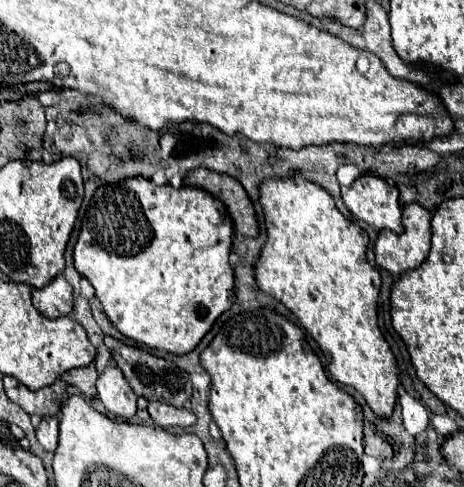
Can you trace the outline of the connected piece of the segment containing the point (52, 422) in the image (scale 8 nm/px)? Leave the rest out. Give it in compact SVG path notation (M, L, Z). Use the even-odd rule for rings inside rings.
M43 418L37 428L37 440L47 452L55 452L57 448L57 436L59 436L59 422L57 418Z

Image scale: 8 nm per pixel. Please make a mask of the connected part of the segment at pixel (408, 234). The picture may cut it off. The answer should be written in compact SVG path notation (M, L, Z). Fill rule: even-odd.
M411 202L403 206L403 234L395 234L391 230L381 230L375 242L375 262L379 268L391 272L391 274L401 274L405 270L411 270L415 266L419 266L429 252L429 240L431 240L431 214L421 208L419 204Z

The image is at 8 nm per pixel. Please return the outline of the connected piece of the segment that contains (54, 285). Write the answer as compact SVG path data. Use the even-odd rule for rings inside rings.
M61 274L55 276L47 286L33 288L31 296L33 296L33 306L45 318L59 318L71 314L73 290Z

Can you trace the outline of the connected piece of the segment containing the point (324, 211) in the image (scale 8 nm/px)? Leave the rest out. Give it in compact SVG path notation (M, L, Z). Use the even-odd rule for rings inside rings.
M293 174L287 178L265 180L259 184L259 194L259 202L265 214L267 242L253 266L257 286L265 294L271 294L275 300L287 306L301 320L303 328L321 348L327 360L327 370L337 382L353 386L377 416L391 416L397 398L399 370L395 364L395 356L377 326L377 296L381 276L371 264L367 264L365 258L369 236L359 228L357 222L347 220L337 210L329 192L305 180L303 176Z

